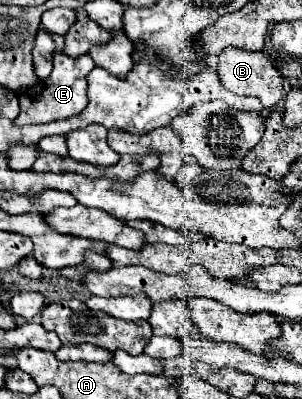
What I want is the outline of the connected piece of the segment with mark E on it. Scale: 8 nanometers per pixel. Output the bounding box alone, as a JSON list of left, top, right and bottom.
[16,53,96,125]

